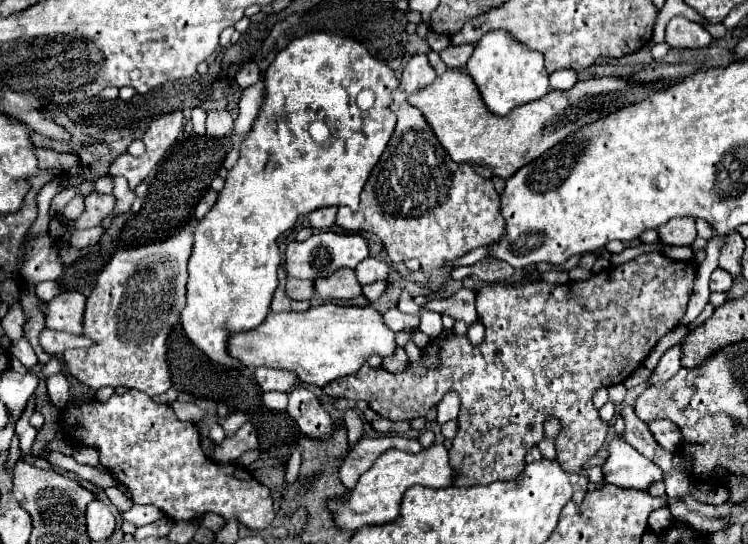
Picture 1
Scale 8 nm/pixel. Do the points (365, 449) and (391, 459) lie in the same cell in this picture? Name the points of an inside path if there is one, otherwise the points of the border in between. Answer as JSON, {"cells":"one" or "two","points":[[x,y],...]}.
{"cells":"two","points":[[347,491],[354,489],[360,476],[366,470],[369,470],[378,459],[378,456],[386,450],[397,448],[398,450],[419,454],[423,449]]}

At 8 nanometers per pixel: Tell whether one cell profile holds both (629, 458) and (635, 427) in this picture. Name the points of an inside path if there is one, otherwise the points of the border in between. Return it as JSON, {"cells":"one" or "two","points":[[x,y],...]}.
{"cells":"two","points":[[621,436],[626,444],[630,444],[640,454],[661,465],[663,469],[668,470]]}

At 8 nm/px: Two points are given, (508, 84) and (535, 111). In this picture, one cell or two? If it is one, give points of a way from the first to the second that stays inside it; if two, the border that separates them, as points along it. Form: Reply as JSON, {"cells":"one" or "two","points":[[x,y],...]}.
{"cells":"two","points":[[501,116],[510,114],[518,106],[524,106],[524,104],[534,102],[534,100],[540,100],[551,89]]}

